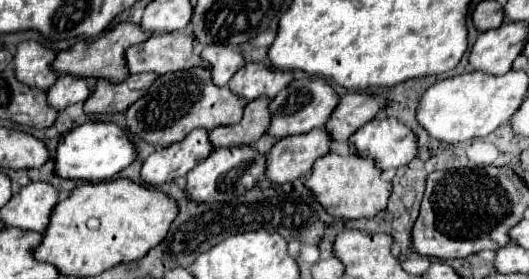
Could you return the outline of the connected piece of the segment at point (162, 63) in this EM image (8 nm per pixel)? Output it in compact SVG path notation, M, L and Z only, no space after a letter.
M157 33L145 43L133 45L125 51L129 73L157 73L183 71L191 67L209 67L209 63L193 54L193 35L183 33Z

